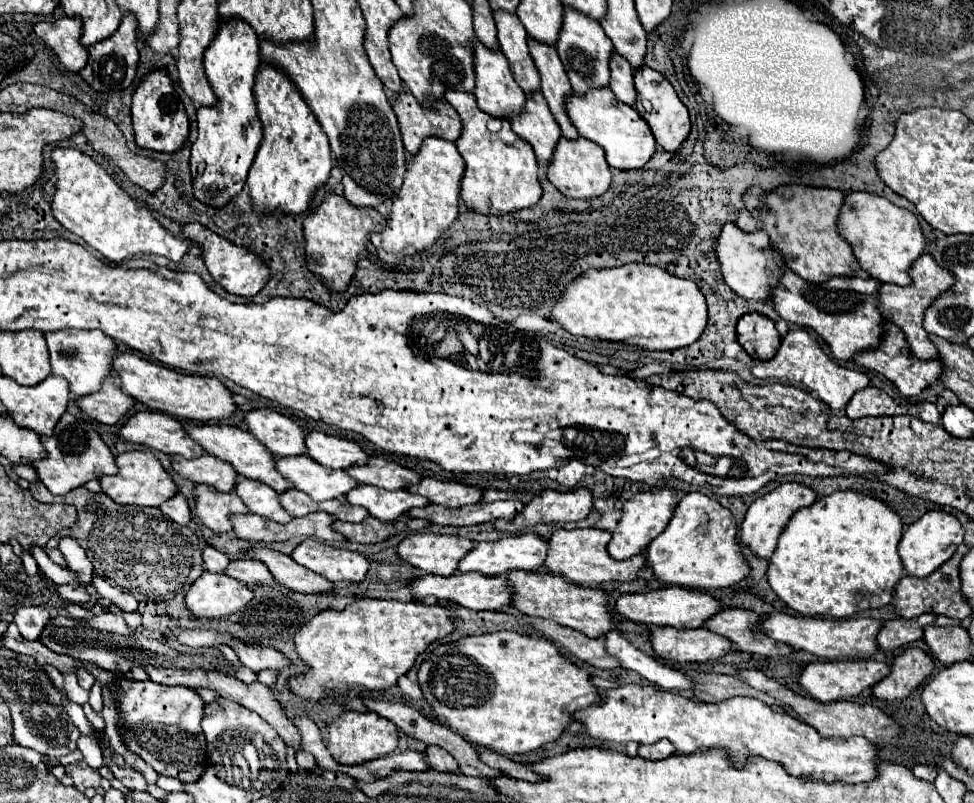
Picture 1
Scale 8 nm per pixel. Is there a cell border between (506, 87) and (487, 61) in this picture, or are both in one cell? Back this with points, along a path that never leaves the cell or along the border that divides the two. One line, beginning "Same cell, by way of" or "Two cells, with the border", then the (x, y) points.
Same cell, by way of (496, 86), (497, 64)

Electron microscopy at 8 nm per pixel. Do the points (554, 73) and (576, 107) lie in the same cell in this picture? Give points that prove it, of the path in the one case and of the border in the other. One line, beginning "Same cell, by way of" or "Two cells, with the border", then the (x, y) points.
Two cells, with the border (572, 92), (570, 97), (567, 98), (566, 109), (571, 122), (579, 131), (580, 137)

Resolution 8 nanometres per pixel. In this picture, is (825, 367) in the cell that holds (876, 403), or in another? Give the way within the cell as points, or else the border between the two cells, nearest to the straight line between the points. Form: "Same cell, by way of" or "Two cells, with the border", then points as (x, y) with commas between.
Two cells, with the border (844, 413), (847, 404), (849, 404), (849, 400), (851, 400), (851, 398), (857, 392), (859, 392), (859, 390), (864, 390), (865, 388), (871, 386)

